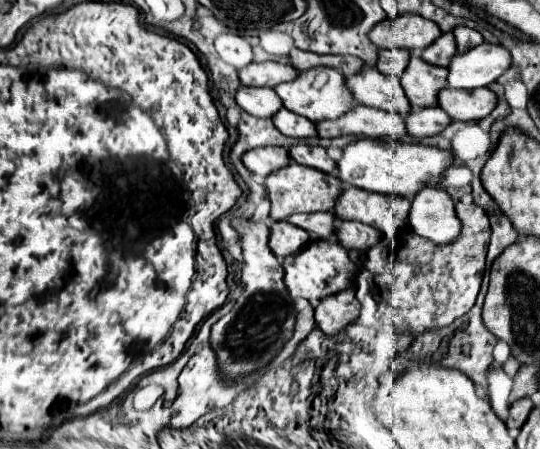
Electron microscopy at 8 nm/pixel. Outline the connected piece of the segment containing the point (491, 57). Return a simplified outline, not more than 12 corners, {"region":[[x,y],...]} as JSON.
{"region":[[482,42],[448,64],[450,88],[492,84],[510,66],[500,44]]}

